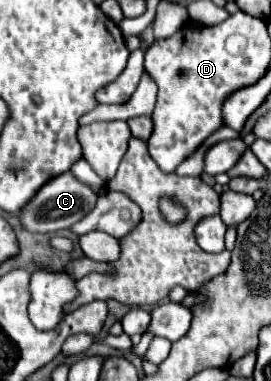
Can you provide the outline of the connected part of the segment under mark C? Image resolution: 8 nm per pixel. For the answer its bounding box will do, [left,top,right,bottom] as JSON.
[19,171,97,233]

